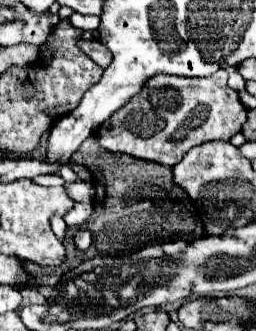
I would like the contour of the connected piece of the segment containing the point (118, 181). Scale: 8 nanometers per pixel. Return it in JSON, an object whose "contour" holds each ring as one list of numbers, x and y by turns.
{"contour":[[91,135,85,143,81,143,81,147,71,157,71,161,79,163,79,165,87,165,89,169,101,169,101,171,119,169,119,175,97,175,97,179,95,179,95,183,97,183,95,197,93,197,95,213,85,223,87,225,85,229,91,233,91,239,93,239,89,249,95,249,95,255,125,257,143,247,151,247,157,243,165,243,165,241,173,241,173,239,197,239,197,237,205,235,203,221,201,221,193,201,187,197,187,193,183,193,183,189,179,189,179,185,175,185,171,167,155,165,153,161,139,161,139,159,119,155,119,153,107,153,107,149,103,149,99,145,99,137,95,137,95,135]]}

